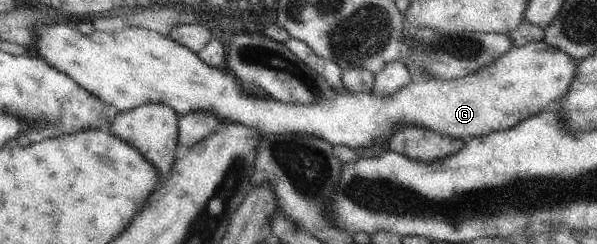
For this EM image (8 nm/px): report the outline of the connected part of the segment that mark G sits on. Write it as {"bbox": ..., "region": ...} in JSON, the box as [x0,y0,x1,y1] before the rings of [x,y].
{"bbox":[33,22,579,147],"region":[[[56,22],[44,24],[33,29],[35,47],[33,54],[44,59],[50,67],[61,71],[81,85],[88,93],[99,97],[106,105],[114,105],[120,112],[148,103],[171,105],[182,117],[189,111],[199,109],[214,110],[220,123],[224,120],[260,128],[261,133],[288,134],[312,133],[318,135],[332,145],[348,145],[348,147],[364,147],[380,137],[390,137],[398,124],[416,124],[425,128],[458,137],[472,139],[488,135],[490,131],[506,131],[512,129],[525,119],[534,117],[553,106],[558,106],[576,77],[579,61],[568,53],[552,47],[546,42],[532,42],[525,46],[514,46],[506,55],[499,57],[494,63],[482,68],[475,74],[456,79],[419,79],[401,89],[396,95],[388,98],[376,97],[372,91],[366,94],[342,94],[337,91],[334,100],[324,100],[312,105],[285,104],[280,100],[256,98],[243,91],[240,80],[230,71],[214,69],[207,66],[192,50],[176,43],[169,35],[136,26],[117,29],[114,33],[96,31],[90,35],[81,34],[70,23]]]}

